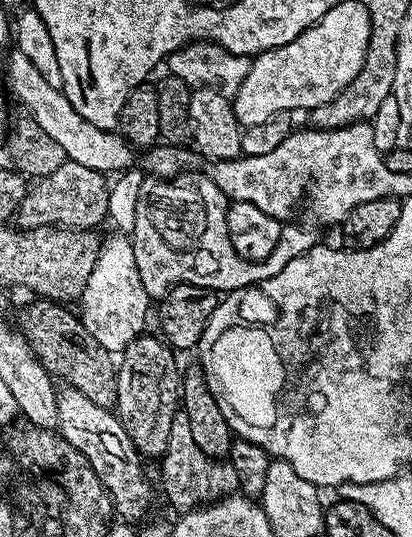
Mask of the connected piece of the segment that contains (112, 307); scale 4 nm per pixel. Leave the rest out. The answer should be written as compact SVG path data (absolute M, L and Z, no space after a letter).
M112 232L101 241L94 271L83 289L83 296L78 299L81 323L100 346L110 353L120 354L132 339L145 331L150 305L152 299L142 285L131 239L125 233Z

